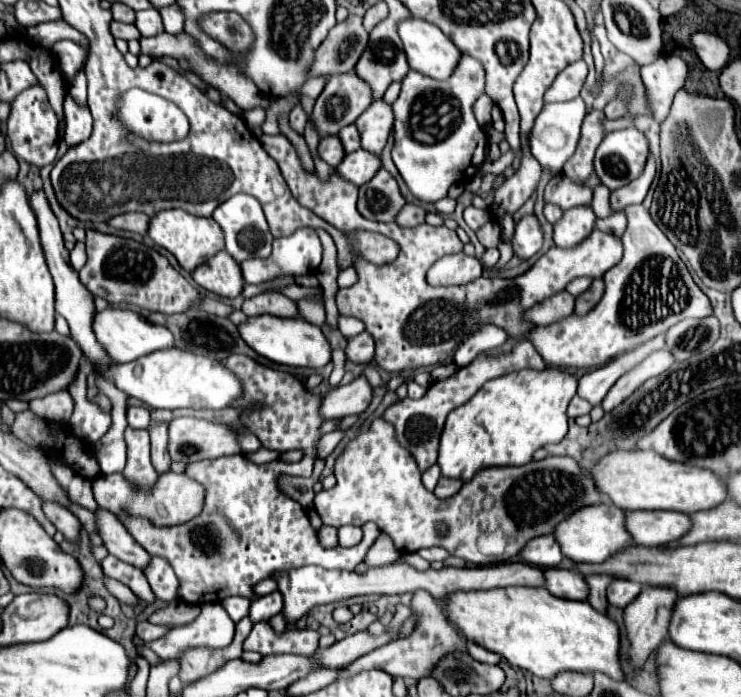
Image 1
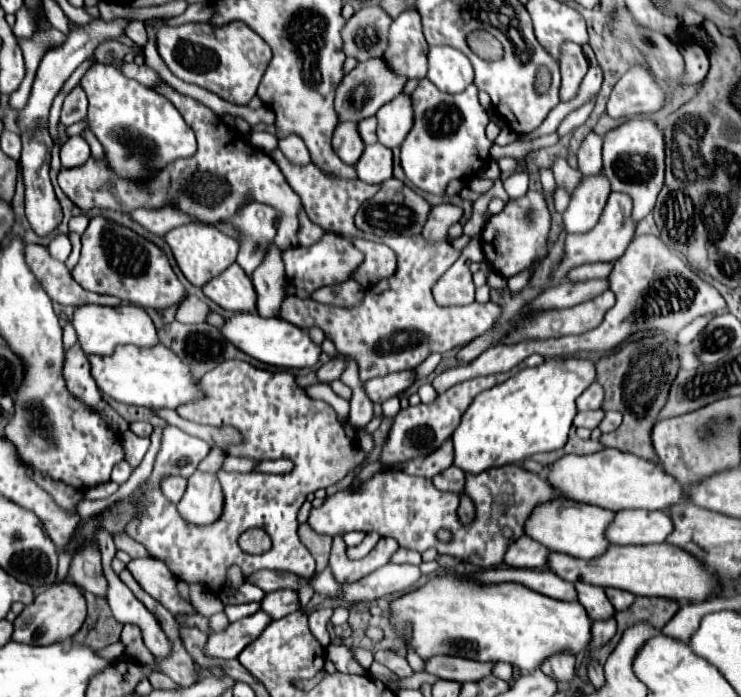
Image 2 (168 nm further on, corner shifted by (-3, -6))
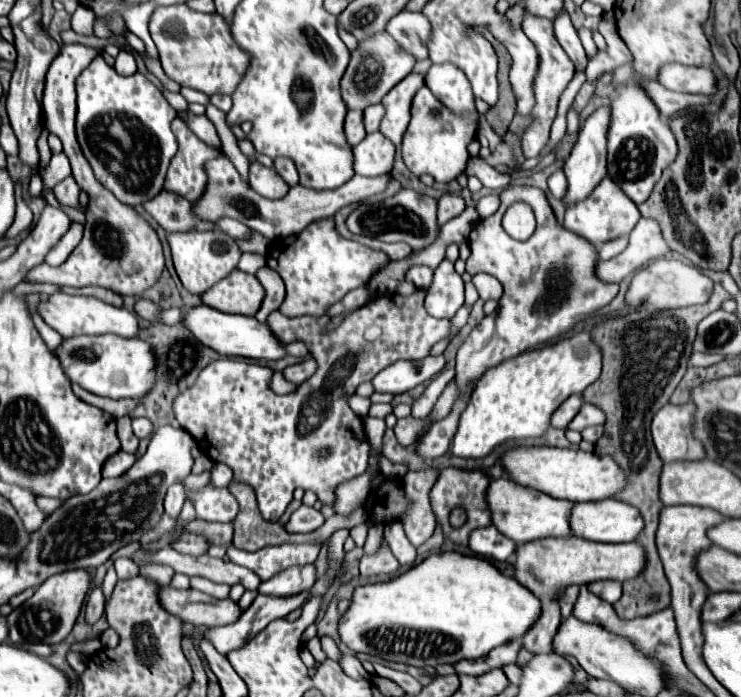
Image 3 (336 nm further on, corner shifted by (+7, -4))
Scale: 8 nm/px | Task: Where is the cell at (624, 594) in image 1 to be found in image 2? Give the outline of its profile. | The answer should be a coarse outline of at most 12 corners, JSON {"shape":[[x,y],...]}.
{"shape":[[606,588],[606,596],[616,610],[628,610],[634,594]]}

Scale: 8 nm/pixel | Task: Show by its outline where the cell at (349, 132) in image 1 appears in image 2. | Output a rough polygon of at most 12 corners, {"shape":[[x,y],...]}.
{"shape":[[376,118],[360,122],[360,136],[364,144],[374,144]]}

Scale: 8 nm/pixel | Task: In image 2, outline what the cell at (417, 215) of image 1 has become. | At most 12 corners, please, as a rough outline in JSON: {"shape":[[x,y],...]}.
{"shape":[[456,204],[432,208],[422,236],[446,242],[448,228],[464,216]]}

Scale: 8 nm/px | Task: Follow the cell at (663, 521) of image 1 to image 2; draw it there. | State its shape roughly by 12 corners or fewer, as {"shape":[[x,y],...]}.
{"shape":[[618,510],[610,544],[660,544],[672,522],[660,510]]}

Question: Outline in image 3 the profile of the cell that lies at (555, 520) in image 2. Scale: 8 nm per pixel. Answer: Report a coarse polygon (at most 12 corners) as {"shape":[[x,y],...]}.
{"shape":[[492,480],[494,526],[516,544],[574,536],[574,502]]}

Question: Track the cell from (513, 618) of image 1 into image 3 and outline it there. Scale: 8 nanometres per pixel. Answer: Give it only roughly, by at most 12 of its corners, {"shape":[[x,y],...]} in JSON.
{"shape":[[432,554],[354,590],[340,638],[410,666],[522,640],[542,602]]}

